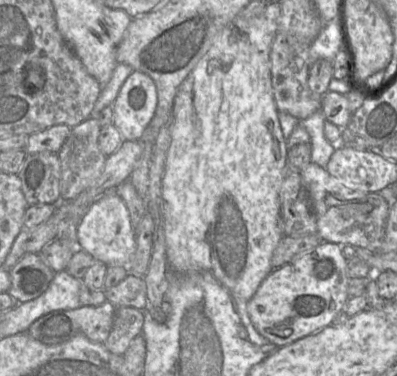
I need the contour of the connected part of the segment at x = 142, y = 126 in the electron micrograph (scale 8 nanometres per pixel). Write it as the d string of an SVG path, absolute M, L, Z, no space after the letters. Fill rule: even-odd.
M133 70L113 103L113 125L123 140L139 140L155 114L157 89L147 74Z

